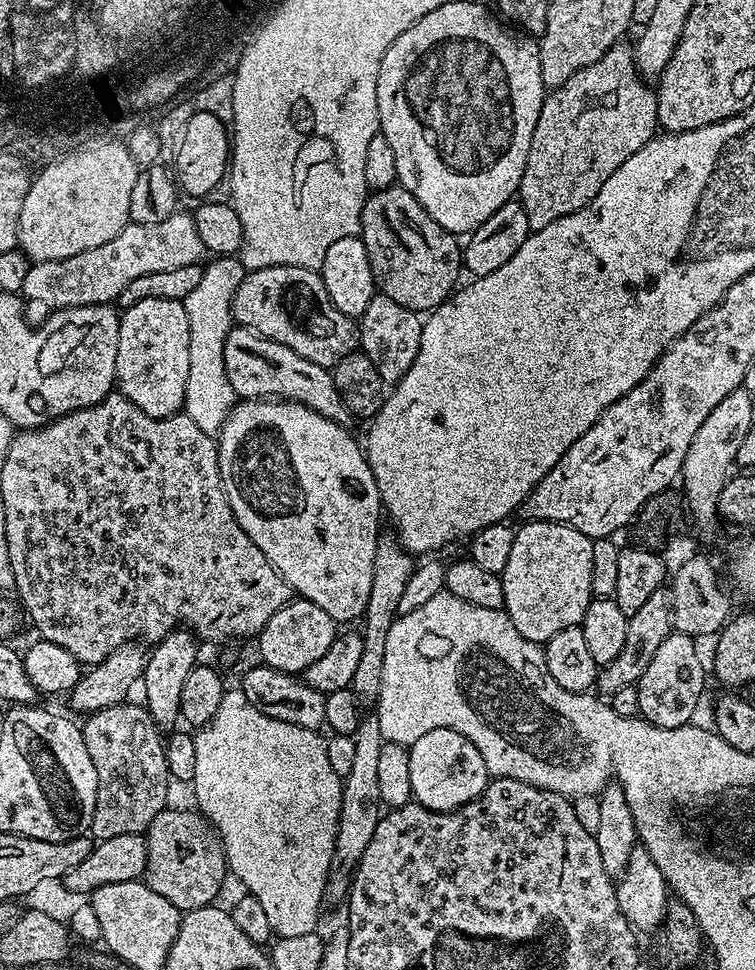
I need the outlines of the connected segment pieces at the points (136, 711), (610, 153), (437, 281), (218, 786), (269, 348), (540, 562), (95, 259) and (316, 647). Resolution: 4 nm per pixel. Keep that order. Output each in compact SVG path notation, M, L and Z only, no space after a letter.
M125 702L93 712L83 721L82 731L94 770L98 770L91 839L99 842L121 834L147 833L150 822L169 803L170 777L161 729L143 703Z
M618 42L613 48L608 48L598 62L570 74L564 84L545 95L518 193L531 231L542 230L542 226L550 226L550 222L585 208L594 194L602 190L602 182L606 182L606 178L610 178L630 154L638 154L638 150L657 135L656 93L651 87L648 89L648 84L649 81L636 68L635 51L629 45L627 48L624 42Z
M399 186L383 188L369 195L367 202L362 206L360 219L360 234L366 246L366 254L370 258L370 270L374 274L378 292L386 298L393 299L407 310L419 314L427 314L439 304L444 303L457 287L456 279L462 273L462 244L453 233L447 232L410 194L410 190Z
M239 690L225 691L222 702L218 705L218 714L209 718L207 724L195 733L195 771L190 789L196 795L195 807L201 816L216 830L221 844L224 846L224 856L228 860L228 872L236 875L245 884L247 895L258 898L258 903L263 906L273 933L277 937L293 938L300 934L310 934L317 931L316 923L320 920L320 903L326 900L328 878L332 871L332 855L336 831L340 825L340 807L342 806L342 790L344 785L342 777L326 770L323 763L316 764L318 748L312 745L313 737L302 734L302 729L290 722L278 722L278 718L270 718L262 714L250 702L246 702L246 694Z
M233 326L228 331L224 346L224 365L226 378L230 378L230 386L236 391L237 397L245 400L291 400L293 404L305 404L307 408L330 418L335 424L349 423L350 415L329 369L318 366L318 362L310 362L310 358L302 358L302 354L294 354L290 346L274 342L252 328Z
M531 520L515 529L514 547L506 570L499 575L504 595L504 611L518 634L541 646L561 630L579 628L594 599L590 586L593 539L569 524Z
M177 210L170 218L153 224L129 222L110 242L102 242L102 246L94 246L94 250L82 250L82 254L65 260L33 263L20 288L26 301L24 315L29 324L40 326L47 316L63 308L112 304L119 301L122 290L126 290L134 278L158 270L178 270L178 266L200 264L205 259L203 256L206 256L204 243L198 238L198 228L187 211Z
M293 598L288 601L282 610L278 610L266 622L266 626L260 631L258 643L260 643L260 657L263 663L274 670L282 670L289 674L303 674L308 667L326 654L338 635L337 621L322 610L314 602L303 598Z

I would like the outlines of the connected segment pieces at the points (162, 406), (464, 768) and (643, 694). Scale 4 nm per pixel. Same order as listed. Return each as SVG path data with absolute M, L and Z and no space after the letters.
M142 298L142 302L134 302L134 306L123 309L116 359L116 384L120 393L150 414L150 418L174 416L184 406L186 374L190 374L190 321L186 319L183 300Z
M439 728L422 734L418 742L408 748L410 754L410 786L415 803L435 812L453 812L466 806L482 794L489 782L486 762L478 754L478 746L470 742L458 730Z
M672 631L658 646L654 653L654 658L650 661L650 666L642 670L642 678L635 684L638 690L638 706L640 707L640 716L649 720L654 726L663 728L677 728L683 724L693 723L696 707L700 704L700 695L704 692L704 672L706 676L706 664L700 661L700 652L696 649L697 641L693 637L682 634L681 632Z

